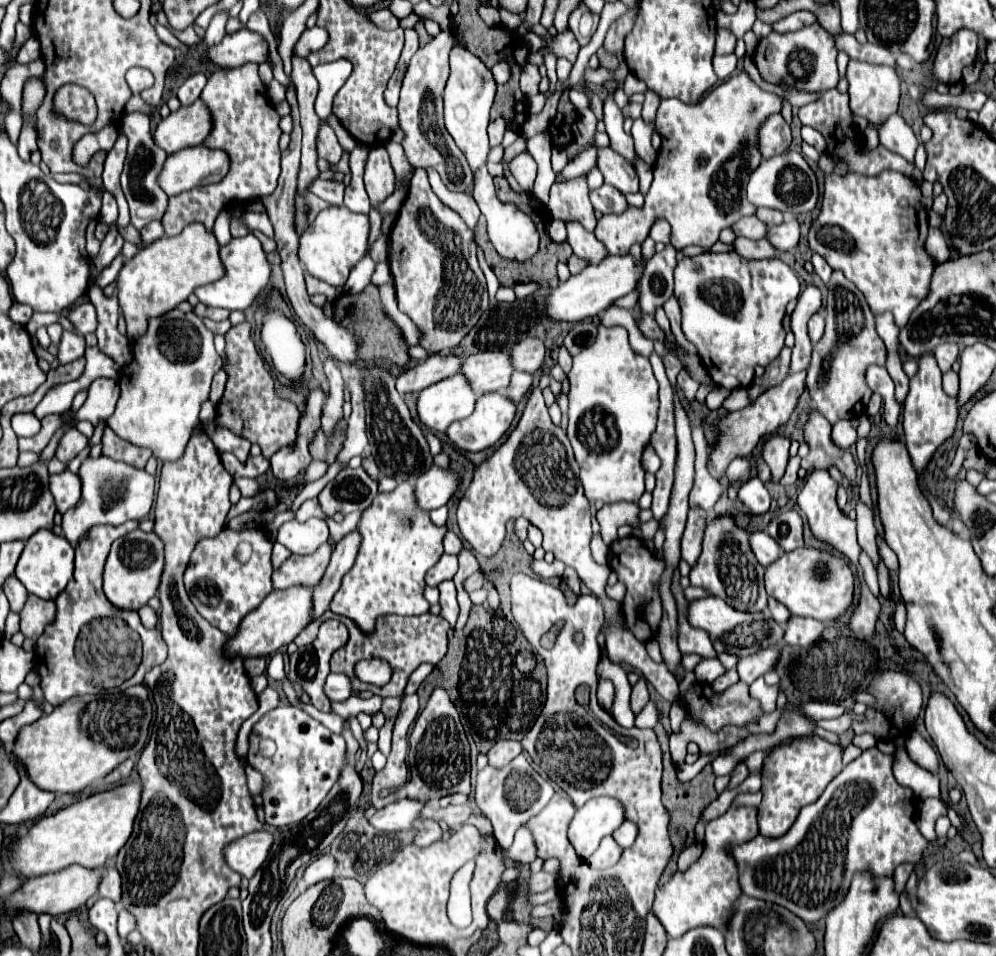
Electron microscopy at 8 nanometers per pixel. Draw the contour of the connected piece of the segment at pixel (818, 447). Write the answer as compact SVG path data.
M820 412L810 414L810 420L804 430L810 454L804 460L804 468L828 470L830 466L836 466L850 482L850 486L856 486L856 462L852 458L852 450L838 450L830 438L830 430L830 422Z

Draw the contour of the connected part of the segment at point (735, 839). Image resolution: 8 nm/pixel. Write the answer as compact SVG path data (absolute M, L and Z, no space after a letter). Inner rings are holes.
M730 808L724 816L706 824L706 840L702 858L686 872L676 872L670 882L656 888L652 912L664 926L668 938L680 938L684 932L698 926L726 928L728 916L736 898L742 894L738 884L738 868L734 858L726 852L726 844L742 844L758 836L756 808Z

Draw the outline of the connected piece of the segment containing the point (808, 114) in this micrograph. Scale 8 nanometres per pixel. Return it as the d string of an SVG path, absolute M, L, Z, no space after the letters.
M836 88L828 90L828 92L822 92L816 102L810 102L810 104L802 106L798 116L800 116L802 124L812 126L814 130L818 130L826 138L826 154L830 154L838 162L844 162L848 166L848 172L878 176L882 170L896 170L896 172L902 172L902 174L910 176L910 172L914 168L900 154L890 152L882 144L876 146L874 150L866 150L866 146L862 144L862 134L854 124L854 114L850 110L848 93L840 93Z

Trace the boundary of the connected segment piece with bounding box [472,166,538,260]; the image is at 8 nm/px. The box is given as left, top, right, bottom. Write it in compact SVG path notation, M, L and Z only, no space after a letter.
M486 166L478 168L476 176L474 176L474 190L472 190L472 198L476 200L480 212L486 216L488 222L488 236L492 246L496 248L496 252L504 258L510 260L528 260L538 252L538 232L534 222L530 220L528 214L524 214L516 204L512 202L500 202L494 194L494 184L492 184L492 176L488 174Z

